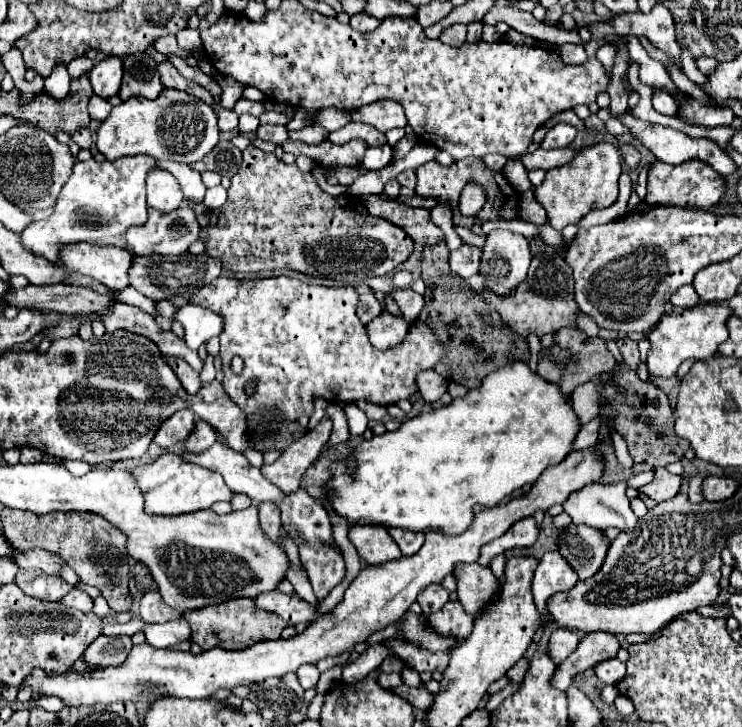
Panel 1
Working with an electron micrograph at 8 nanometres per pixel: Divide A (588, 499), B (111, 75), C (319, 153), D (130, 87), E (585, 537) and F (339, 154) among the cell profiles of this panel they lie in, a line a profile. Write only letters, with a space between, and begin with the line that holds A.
A
B
C F
D
E

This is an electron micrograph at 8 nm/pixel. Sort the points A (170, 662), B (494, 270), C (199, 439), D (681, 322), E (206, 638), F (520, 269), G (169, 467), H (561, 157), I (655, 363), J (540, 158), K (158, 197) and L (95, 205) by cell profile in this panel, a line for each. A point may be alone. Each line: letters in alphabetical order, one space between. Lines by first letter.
A
B F
C
D I
E
G
H J
K
L

